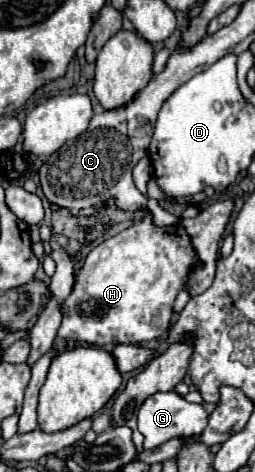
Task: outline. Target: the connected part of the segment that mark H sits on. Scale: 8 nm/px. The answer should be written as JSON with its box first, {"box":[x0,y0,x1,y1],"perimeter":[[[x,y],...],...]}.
{"box":[58,215,196,347],"perimeter":[[[146,215],[86,255],[74,289],[62,303],[64,319],[58,337],[100,347],[158,339],[170,327],[174,299],[194,263],[196,253],[186,229],[180,223],[158,227],[152,215]]]}

